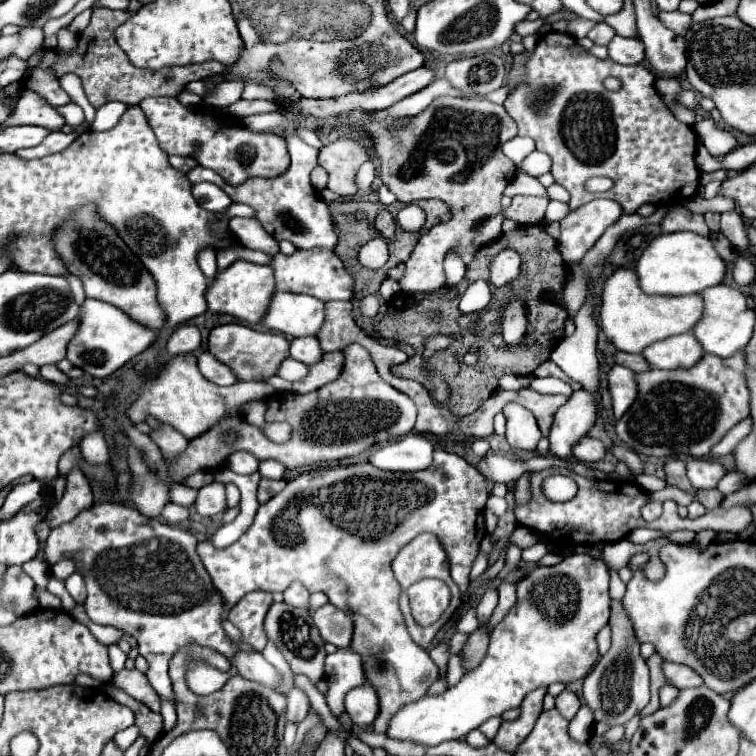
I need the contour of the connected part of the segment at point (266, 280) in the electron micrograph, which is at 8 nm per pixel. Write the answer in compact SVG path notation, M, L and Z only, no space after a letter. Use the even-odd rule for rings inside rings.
M237 260L229 268L217 272L215 280L209 284L205 292L205 300L209 306L207 310L211 314L229 314L229 316L235 316L239 320L247 320L253 324L261 320L273 292L275 292L275 280L273 280L271 268Z

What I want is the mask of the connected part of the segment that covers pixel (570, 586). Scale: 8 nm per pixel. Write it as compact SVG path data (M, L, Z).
M573 554L555 566L541 566L533 570L531 574L523 576L515 586L517 586L517 602L505 614L505 618L493 628L485 660L475 670L465 674L457 686L447 688L443 694L423 696L421 700L403 706L389 722L387 730L389 738L413 740L427 746L435 746L445 740L461 740L489 718L501 716L505 710L521 706L527 692L549 686L553 682L561 684L577 682L587 676L587 672L599 660L595 634L609 620L611 598L609 598L607 566L589 554Z

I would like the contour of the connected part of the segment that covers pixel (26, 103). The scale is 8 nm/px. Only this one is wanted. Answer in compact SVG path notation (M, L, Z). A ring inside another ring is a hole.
M25 88L15 102L15 112L11 120L7 120L1 128L5 126L15 126L15 124L37 124L47 130L61 130L65 124L65 118L57 114L45 100L41 100L33 90Z

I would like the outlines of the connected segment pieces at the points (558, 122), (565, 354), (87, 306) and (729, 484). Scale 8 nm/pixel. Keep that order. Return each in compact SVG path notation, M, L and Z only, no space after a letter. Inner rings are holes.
M547 32L539 36L535 50L525 60L525 82L517 84L507 100L505 110L519 126L519 136L529 136L535 140L537 150L549 154L553 166L551 174L557 184L567 188L571 194L569 210L575 210L593 198L611 198L617 200L627 214L637 212L641 204L659 204L659 206L675 206L685 204L693 196L697 196L697 188L701 182L701 172L695 164L697 152L697 134L687 124L679 122L661 102L655 92L655 76L643 66L621 66L613 60L599 60L569 34ZM615 76L621 80L621 90L611 92L603 86L603 80ZM591 176L607 176L613 180L613 188L601 194L585 192L583 184Z
M587 300L585 306L581 306L581 310L575 314L575 332L569 338L563 338L551 352L551 360L575 382L581 384L583 390L591 392L595 396L595 400L599 402L599 362L595 356L595 344L597 344L597 324L593 318L593 308L591 308L591 300Z
M87 298L81 304L79 328L67 346L67 360L91 376L105 378L105 376L113 374L117 368L121 368L125 362L129 362L133 356L147 350L151 346L151 342L155 340L155 336L157 336L157 332L133 322L119 308L113 308L111 304Z
M730 471L720 480L717 488L724 496L727 496L740 490L748 482L749 481L738 472Z

